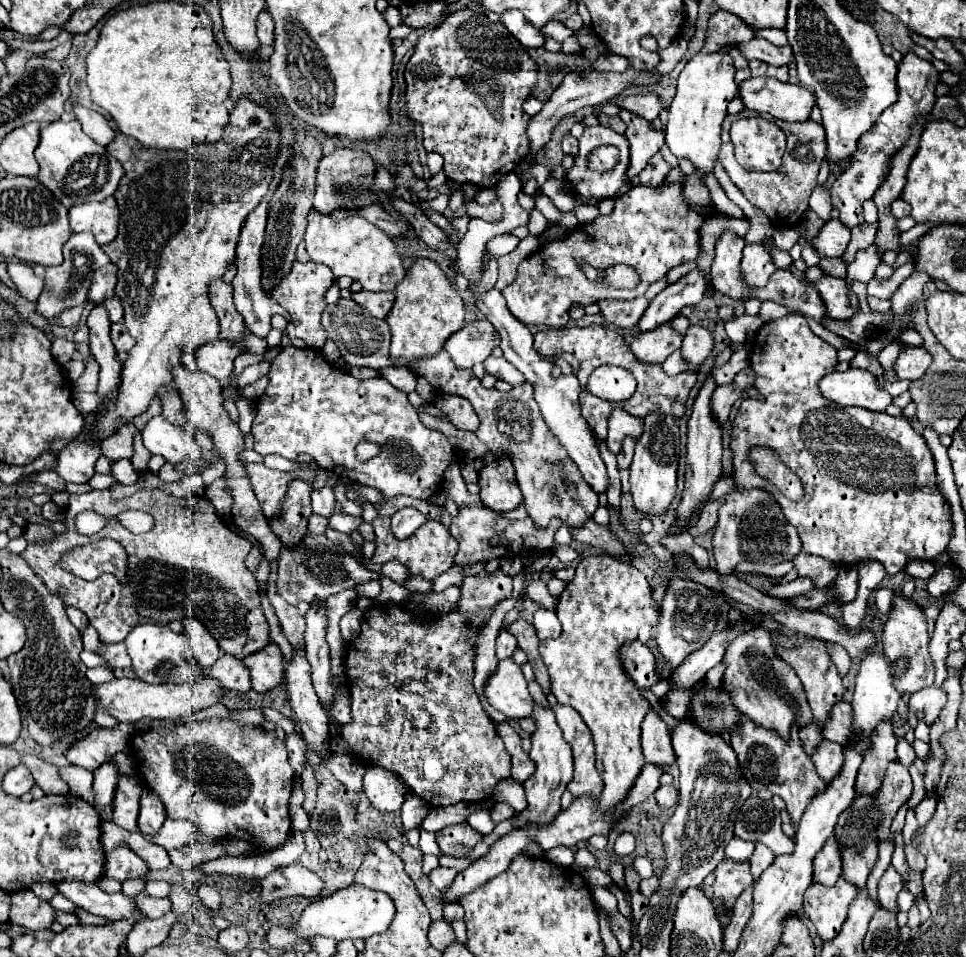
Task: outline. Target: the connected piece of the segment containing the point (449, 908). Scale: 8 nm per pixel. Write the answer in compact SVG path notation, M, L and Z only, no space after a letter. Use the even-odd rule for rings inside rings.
M446 902L446 904L444 904L444 918L446 918L448 922L452 922L452 920L462 920L462 918L464 918L464 910L462 910L460 902Z

